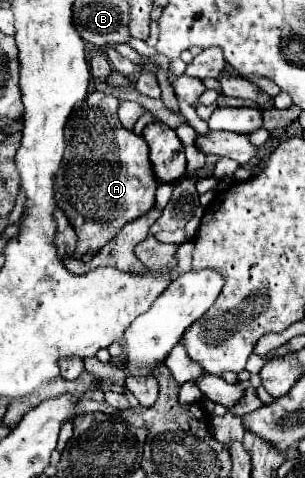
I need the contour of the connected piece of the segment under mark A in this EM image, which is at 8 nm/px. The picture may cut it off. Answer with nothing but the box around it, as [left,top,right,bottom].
[55,91,159,257]

